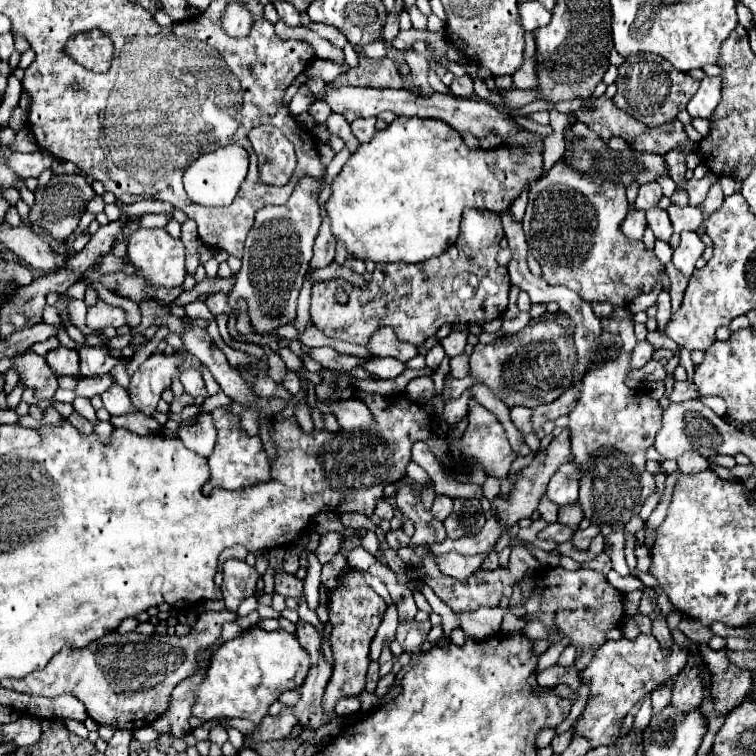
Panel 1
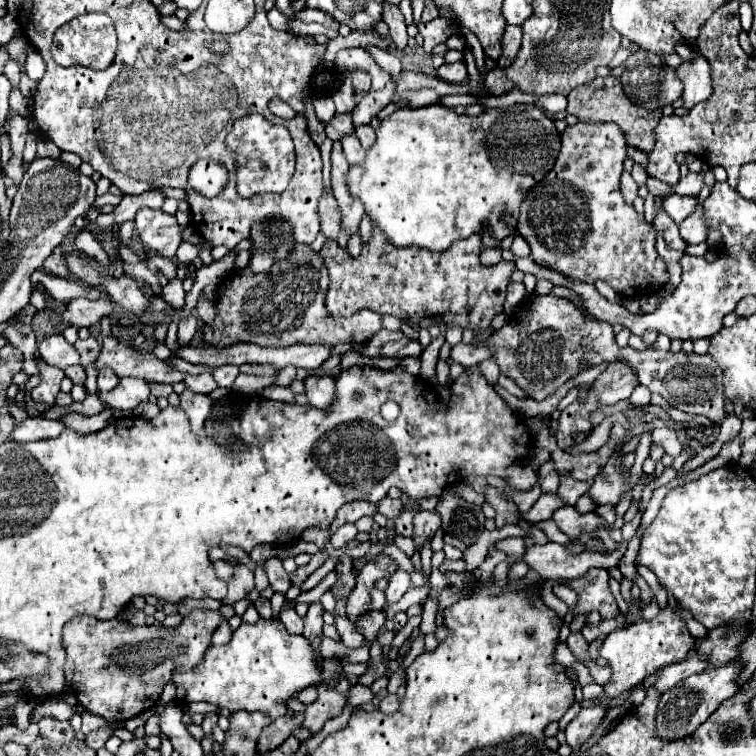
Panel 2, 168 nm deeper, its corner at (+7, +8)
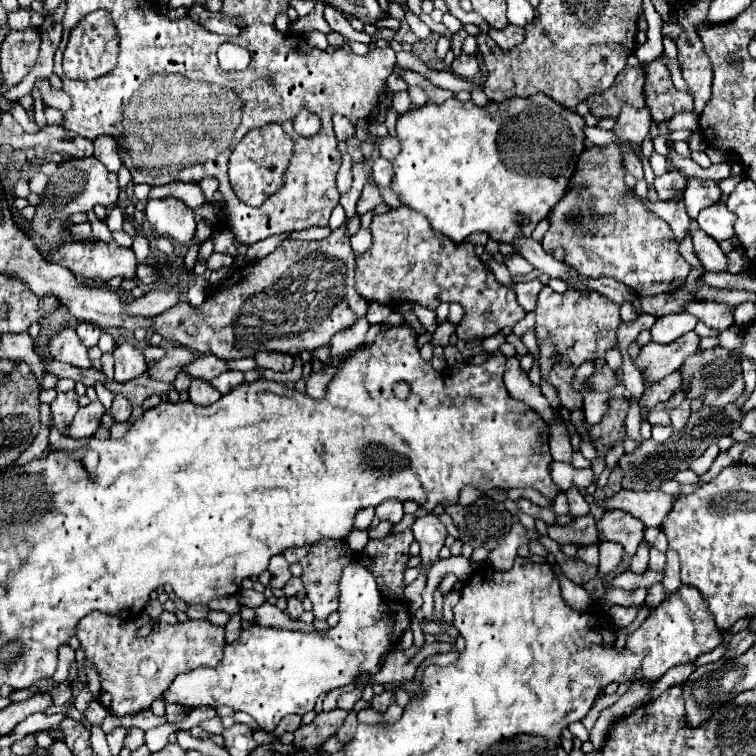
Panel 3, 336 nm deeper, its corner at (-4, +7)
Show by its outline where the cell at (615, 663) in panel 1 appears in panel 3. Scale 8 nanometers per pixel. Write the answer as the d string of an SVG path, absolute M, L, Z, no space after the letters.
M682 585L676 593L672 593L666 601L662 601L656 609L650 611L646 621L628 637L626 645L634 653L644 653L642 659L642 681L654 683L658 681L668 669L684 663L692 663L698 655L716 649L722 643L722 633L716 627L702 595L696 587Z

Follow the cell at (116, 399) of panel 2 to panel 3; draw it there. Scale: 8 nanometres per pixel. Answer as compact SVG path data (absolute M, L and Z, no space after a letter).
M116 393L116 395L114 395L114 403L112 403L112 407L110 407L110 415L112 415L116 421L126 421L126 419L130 417L130 413L132 413L132 403L130 403L130 399L124 397L124 395L120 395L120 393Z

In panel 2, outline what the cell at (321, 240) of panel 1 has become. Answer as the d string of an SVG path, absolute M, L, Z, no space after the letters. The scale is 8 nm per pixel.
M323 194L319 202L319 216L321 216L321 232L325 238L337 238L341 230L341 210L333 196Z

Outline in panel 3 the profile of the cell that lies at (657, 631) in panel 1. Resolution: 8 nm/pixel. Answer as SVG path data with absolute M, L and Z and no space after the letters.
M650 547L650 571L662 571L666 563L666 555L660 553L656 547Z

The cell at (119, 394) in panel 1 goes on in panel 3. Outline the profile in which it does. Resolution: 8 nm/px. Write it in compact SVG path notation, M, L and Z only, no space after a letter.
M122 343L114 349L114 369L114 379L118 383L128 383L140 377L148 369L148 365L140 349L136 349L132 343Z

